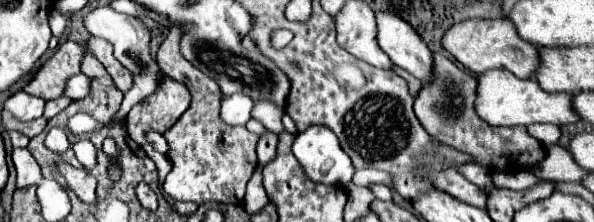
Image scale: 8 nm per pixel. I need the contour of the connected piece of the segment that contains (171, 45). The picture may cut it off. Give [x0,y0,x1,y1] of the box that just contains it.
[156,29,258,203]

